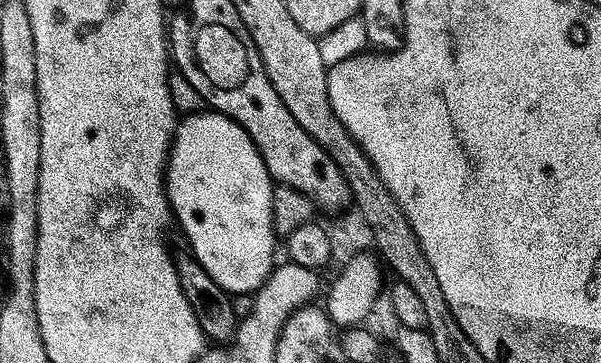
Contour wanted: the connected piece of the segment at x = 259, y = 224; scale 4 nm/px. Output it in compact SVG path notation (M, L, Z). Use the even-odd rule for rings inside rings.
M198 111L182 116L178 120L177 128L173 134L173 144L169 147L169 159L165 167L165 193L169 197L169 208L176 224L178 221L181 224L182 231L185 232L183 237L191 248L194 259L202 265L207 275L229 295L256 293L257 288L269 278L269 272L274 267L273 241L275 242L275 234L273 232L273 216L271 215L271 199L273 198L274 188L275 182L270 177L255 143L247 135L247 131L243 131L243 127L239 127L239 123L235 123L229 117L224 117L222 113L216 111Z

